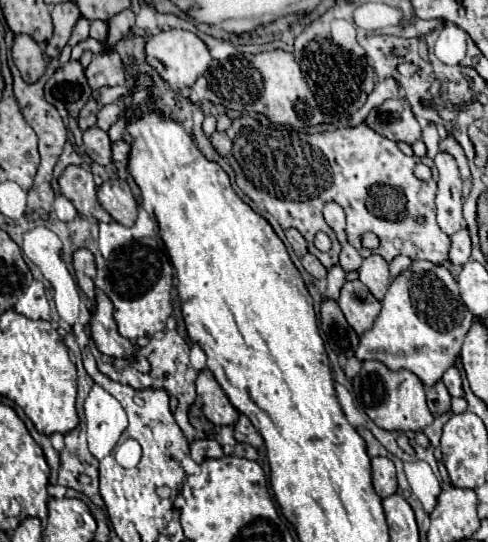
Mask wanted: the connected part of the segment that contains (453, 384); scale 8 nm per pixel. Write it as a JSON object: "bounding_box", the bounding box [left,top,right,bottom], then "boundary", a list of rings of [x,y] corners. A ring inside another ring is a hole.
{"bounding_box":[442,365,464,397],"boundary":[[[454,365],[442,375],[442,381],[444,381],[444,385],[446,385],[446,389],[448,389],[448,393],[450,393],[452,397],[464,397],[462,377],[460,377],[460,373],[458,373],[458,369],[456,369]]]}

